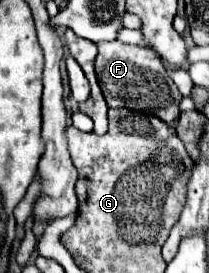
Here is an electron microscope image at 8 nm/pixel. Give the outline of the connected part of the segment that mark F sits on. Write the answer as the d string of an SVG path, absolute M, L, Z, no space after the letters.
M118 41L98 43L96 75L108 107L126 107L132 111L142 111L162 119L164 123L174 123L178 119L178 105L182 101L182 95L170 79L170 73L164 69L164 63L156 51L138 45L124 45Z

